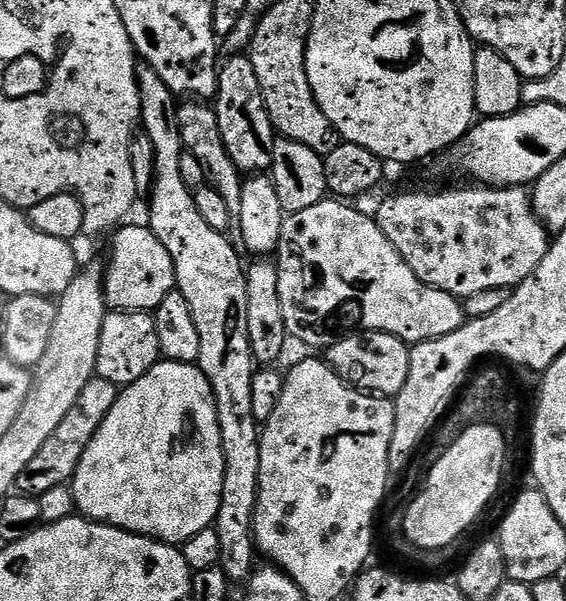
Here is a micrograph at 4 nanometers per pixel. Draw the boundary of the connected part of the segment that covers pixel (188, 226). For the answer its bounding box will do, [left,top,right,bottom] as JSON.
[137,66,261,582]

